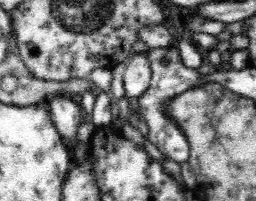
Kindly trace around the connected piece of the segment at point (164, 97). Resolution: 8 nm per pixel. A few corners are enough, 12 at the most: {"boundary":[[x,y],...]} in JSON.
{"boundary":[[168,46],[146,54],[152,69],[137,98],[157,151],[177,164],[190,145],[166,115],[166,103],[213,81],[186,67]]}

